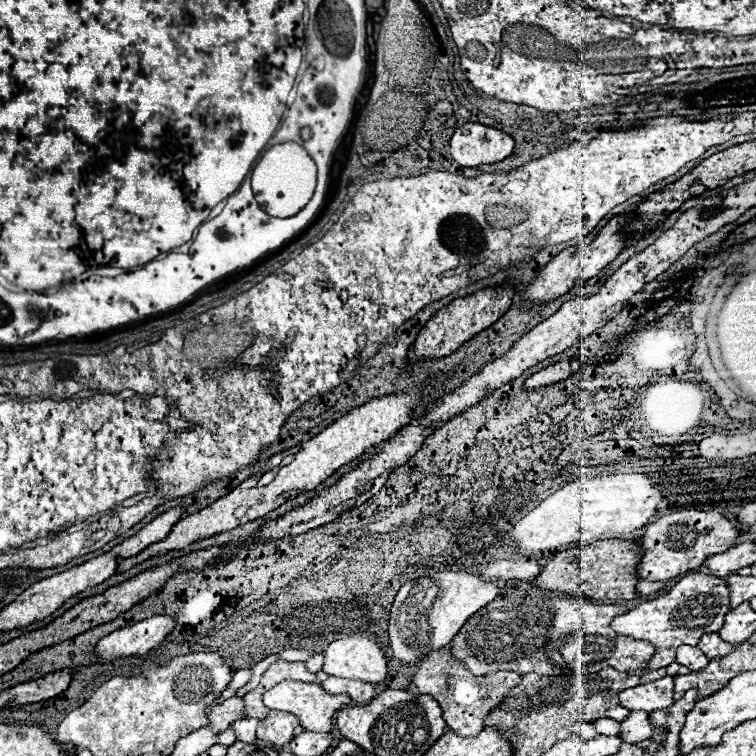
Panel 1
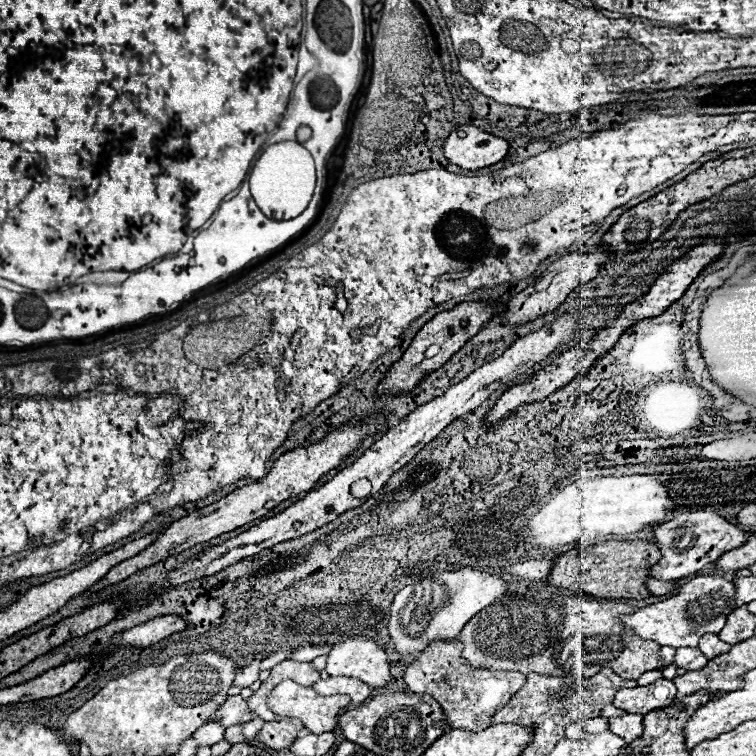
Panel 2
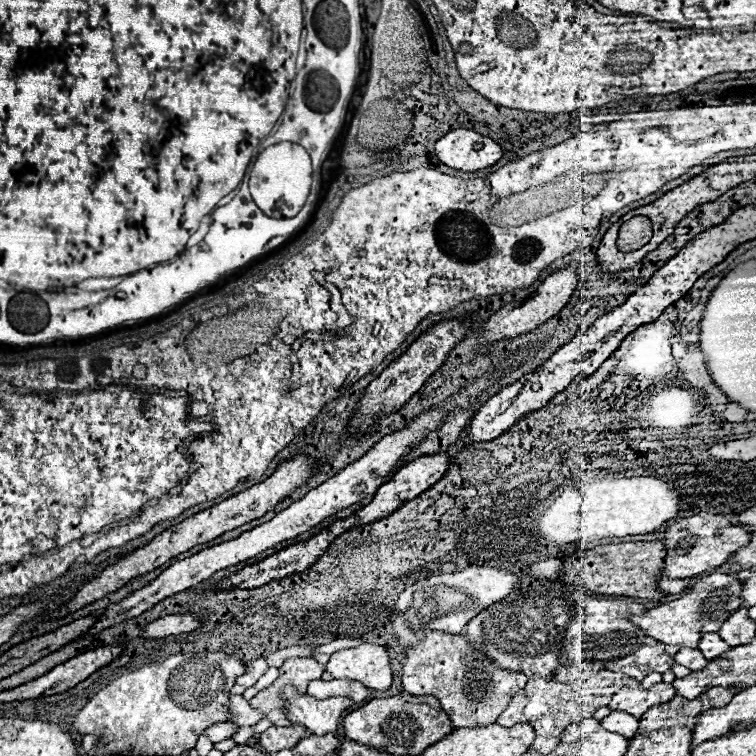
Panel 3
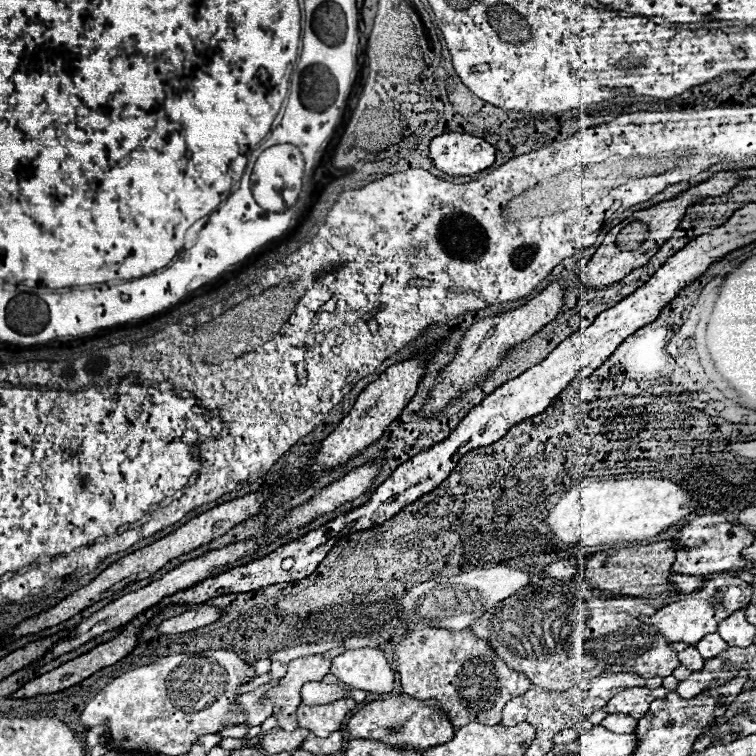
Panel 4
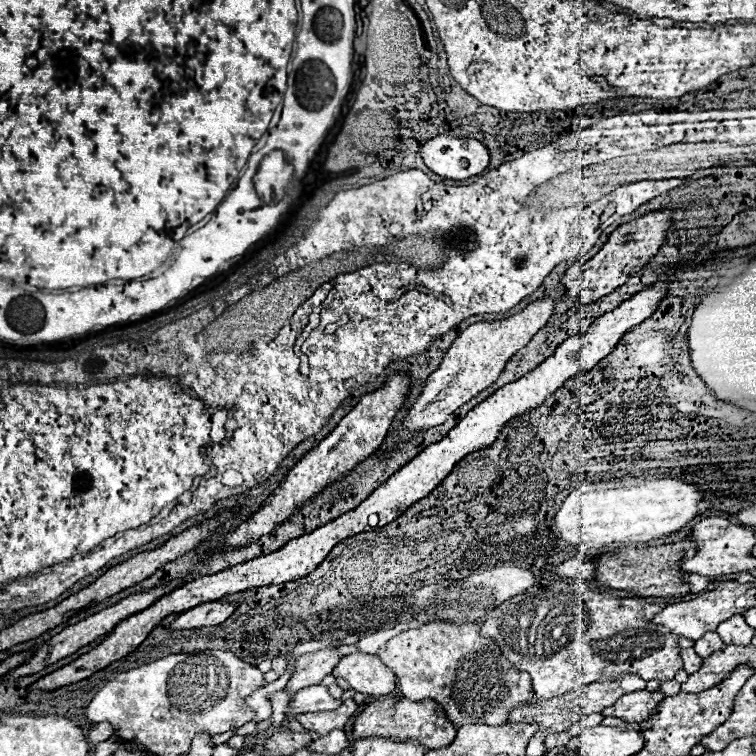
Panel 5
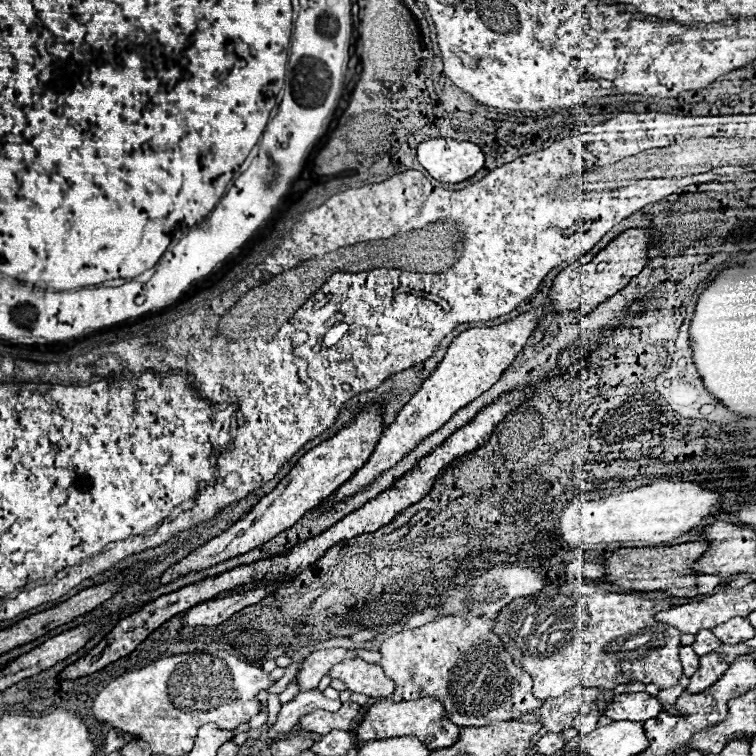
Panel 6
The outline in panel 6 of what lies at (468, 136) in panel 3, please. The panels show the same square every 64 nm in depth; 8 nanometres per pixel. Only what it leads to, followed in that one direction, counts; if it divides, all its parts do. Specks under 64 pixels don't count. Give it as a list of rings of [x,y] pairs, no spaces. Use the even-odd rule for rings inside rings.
[[[432,138],[418,146],[418,160],[440,182],[464,182],[484,168],[484,152],[474,142]]]

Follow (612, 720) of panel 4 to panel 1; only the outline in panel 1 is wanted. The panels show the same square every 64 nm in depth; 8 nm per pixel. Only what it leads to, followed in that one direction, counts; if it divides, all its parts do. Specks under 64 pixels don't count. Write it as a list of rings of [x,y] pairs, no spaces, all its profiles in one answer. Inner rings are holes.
[[[632,712],[628,716],[626,722],[622,722],[620,726],[620,736],[624,738],[624,742],[642,742],[642,740],[650,740],[654,738],[656,742],[664,742],[668,730],[664,726],[654,726],[650,722],[650,714],[648,712]]]

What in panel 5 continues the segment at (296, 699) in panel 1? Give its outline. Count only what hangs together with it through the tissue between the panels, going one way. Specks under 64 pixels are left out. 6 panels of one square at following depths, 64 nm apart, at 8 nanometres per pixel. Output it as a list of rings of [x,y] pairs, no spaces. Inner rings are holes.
[[[346,700],[342,702],[336,710],[322,710],[322,712],[304,712],[300,716],[296,716],[296,720],[310,732],[316,732],[320,736],[328,734],[330,730],[344,730],[344,726],[348,724],[348,720],[354,716],[358,704],[354,700]]]

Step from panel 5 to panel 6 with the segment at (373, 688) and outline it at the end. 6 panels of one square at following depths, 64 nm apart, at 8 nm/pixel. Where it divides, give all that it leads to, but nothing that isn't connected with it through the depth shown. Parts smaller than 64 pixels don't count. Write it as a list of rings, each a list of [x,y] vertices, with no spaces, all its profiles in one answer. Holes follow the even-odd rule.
[[[348,658],[330,670],[332,678],[344,680],[350,692],[360,692],[370,698],[390,696],[396,684],[384,674],[380,664],[364,662],[362,658]]]

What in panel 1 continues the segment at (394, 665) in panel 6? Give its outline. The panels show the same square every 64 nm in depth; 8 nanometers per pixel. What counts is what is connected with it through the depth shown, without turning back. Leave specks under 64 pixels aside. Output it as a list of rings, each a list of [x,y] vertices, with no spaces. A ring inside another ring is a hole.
[[[440,648],[436,652],[430,652],[424,660],[418,672],[412,676],[412,684],[418,688],[420,694],[430,694],[434,696],[444,712],[444,720],[448,728],[460,736],[476,736],[484,728],[484,718],[486,714],[502,702],[508,692],[518,686],[520,674],[516,672],[492,672],[488,676],[472,676],[466,668],[464,662],[452,660],[450,648]]]

